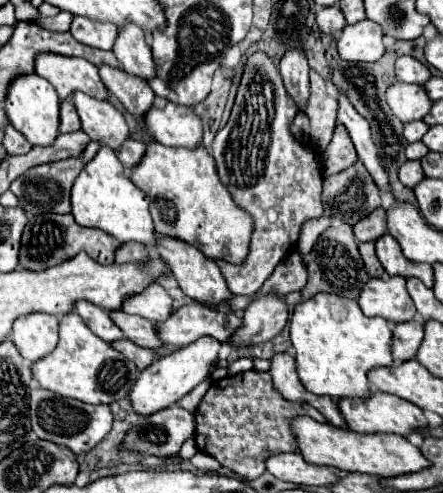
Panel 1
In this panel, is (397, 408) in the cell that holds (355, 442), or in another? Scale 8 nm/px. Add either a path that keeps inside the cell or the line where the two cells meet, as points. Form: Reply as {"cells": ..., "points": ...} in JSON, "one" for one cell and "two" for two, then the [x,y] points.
{"cells":"two","points":[[347,428],[350,428],[352,431],[357,431],[358,433],[363,434],[389,433],[395,434],[395,436],[406,438]]}

